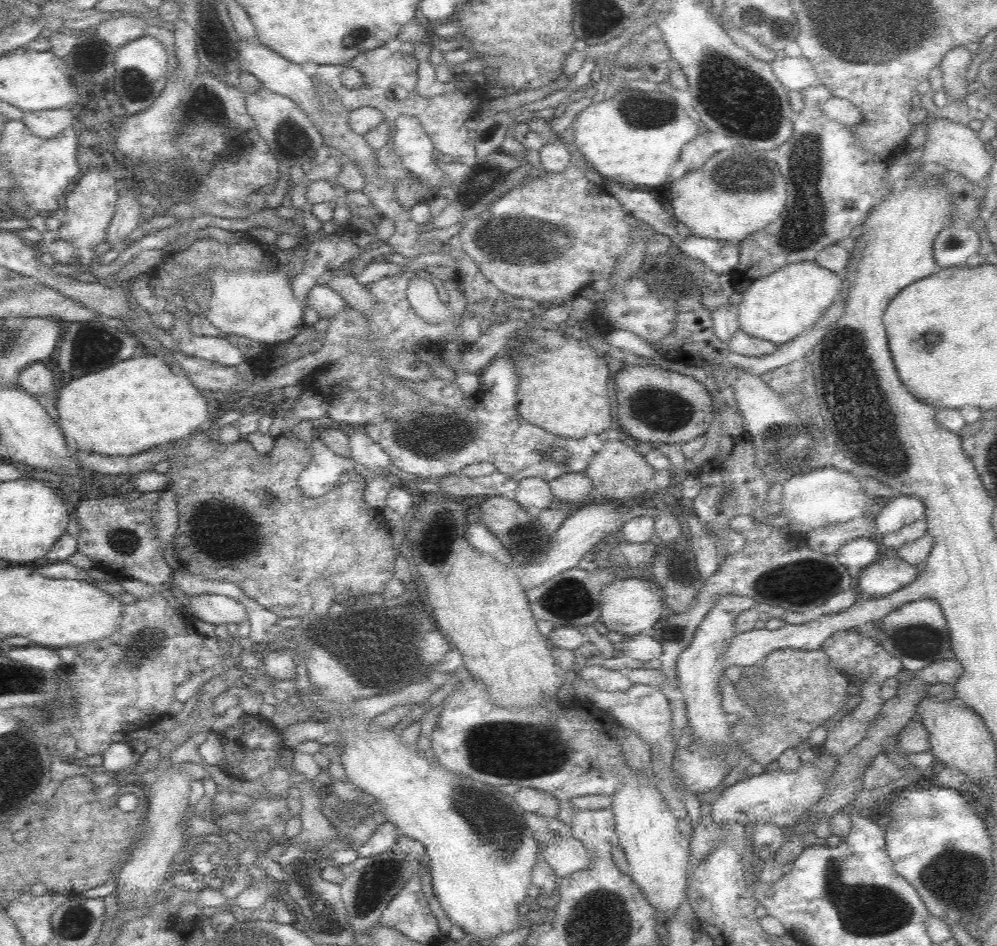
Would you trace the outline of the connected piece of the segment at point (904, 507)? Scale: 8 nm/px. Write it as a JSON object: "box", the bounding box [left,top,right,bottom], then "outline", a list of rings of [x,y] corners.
{"box":[874,494,925,536],"outline":[[[900,494],[890,499],[874,516],[875,532],[884,536],[925,516],[924,501],[919,496]]]}

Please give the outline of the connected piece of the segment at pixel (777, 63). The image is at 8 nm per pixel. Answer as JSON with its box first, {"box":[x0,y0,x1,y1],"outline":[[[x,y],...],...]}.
{"box":[772,58,817,91],"outline":[[[778,58],[772,62],[772,71],[786,91],[804,91],[817,82],[812,64],[806,58]]]}

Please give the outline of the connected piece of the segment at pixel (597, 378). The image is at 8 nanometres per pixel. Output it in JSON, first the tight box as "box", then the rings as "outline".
{"box":[497,324,610,438],"outline":[[[532,324],[506,342],[508,344],[497,358],[507,358],[516,371],[516,409],[526,422],[552,434],[572,438],[599,435],[610,427],[610,403],[606,388],[608,365],[587,339],[580,340],[564,334],[563,326],[542,328]]]}

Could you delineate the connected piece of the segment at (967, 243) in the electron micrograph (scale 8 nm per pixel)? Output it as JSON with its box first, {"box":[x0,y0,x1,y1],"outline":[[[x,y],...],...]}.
{"box":[934,224,980,269],"outline":[[[948,224],[934,240],[934,259],[940,269],[950,266],[964,266],[972,254],[978,253],[980,239],[974,228],[955,228]]]}

